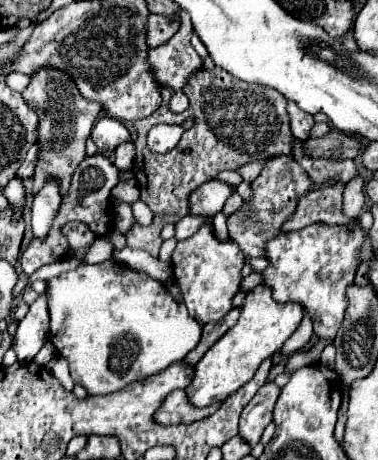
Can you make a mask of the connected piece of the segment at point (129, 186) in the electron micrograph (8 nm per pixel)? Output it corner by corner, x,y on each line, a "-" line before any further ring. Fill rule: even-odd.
137,179
123,181
123,183
119,183
119,185
114,187
111,191
112,206
117,206
119,201
125,201
125,203
129,203
129,205
131,205
133,201
137,201
137,199
139,199
139,195
141,195
141,189
139,189

